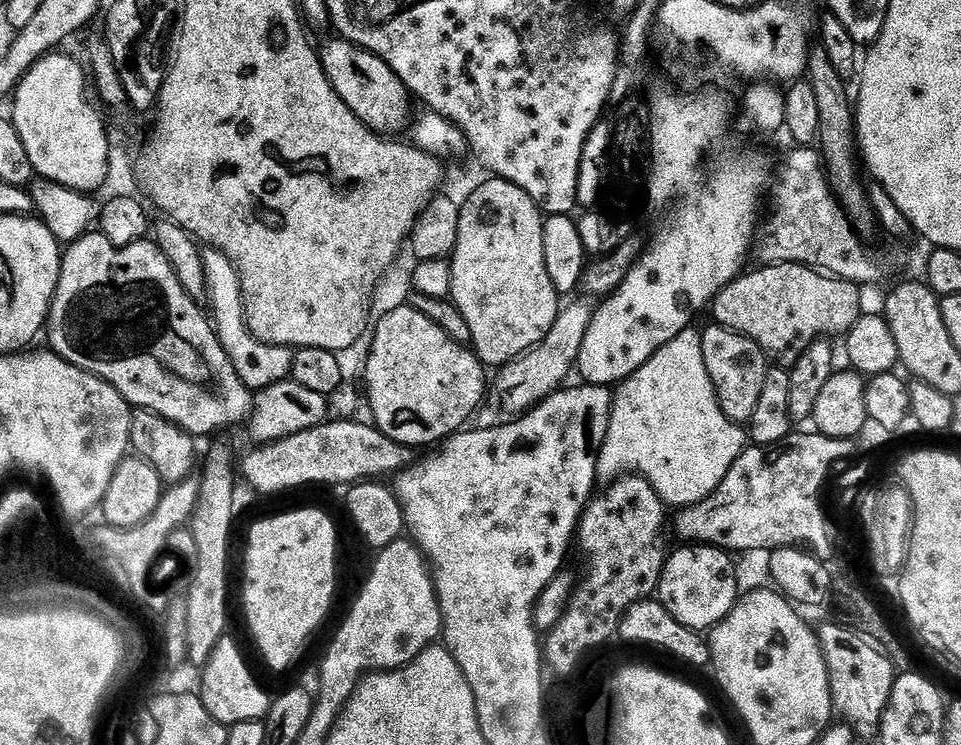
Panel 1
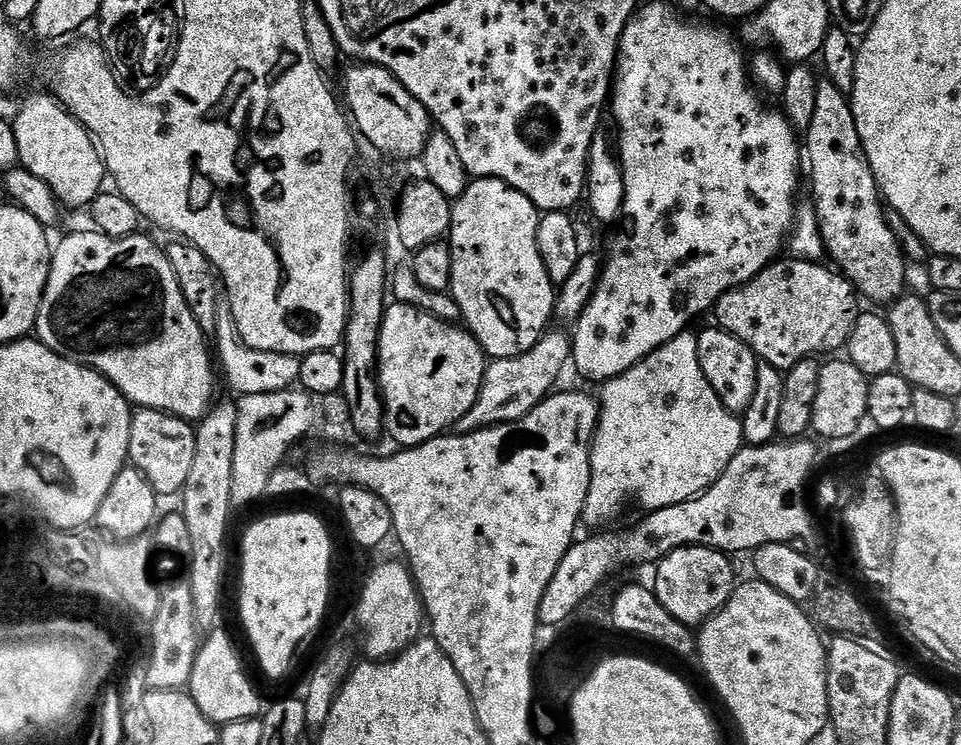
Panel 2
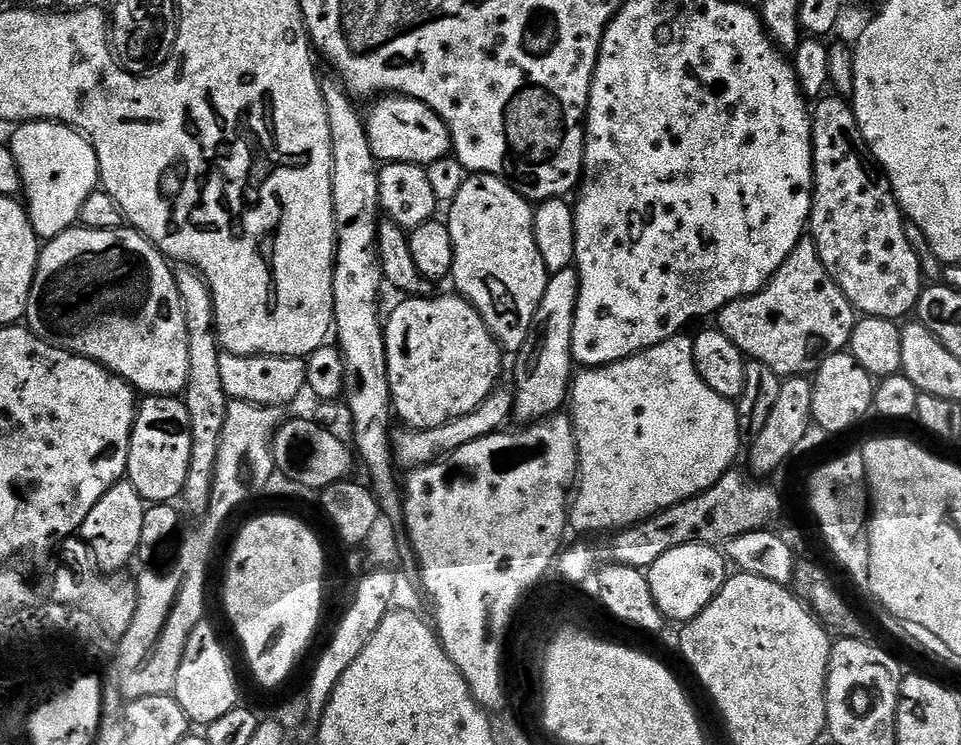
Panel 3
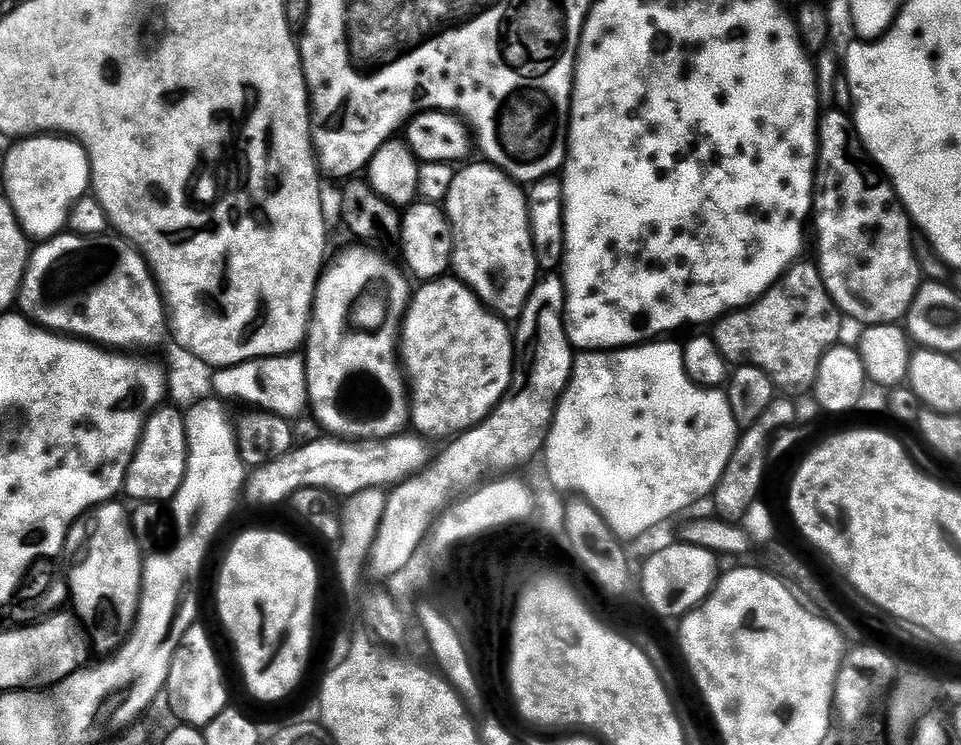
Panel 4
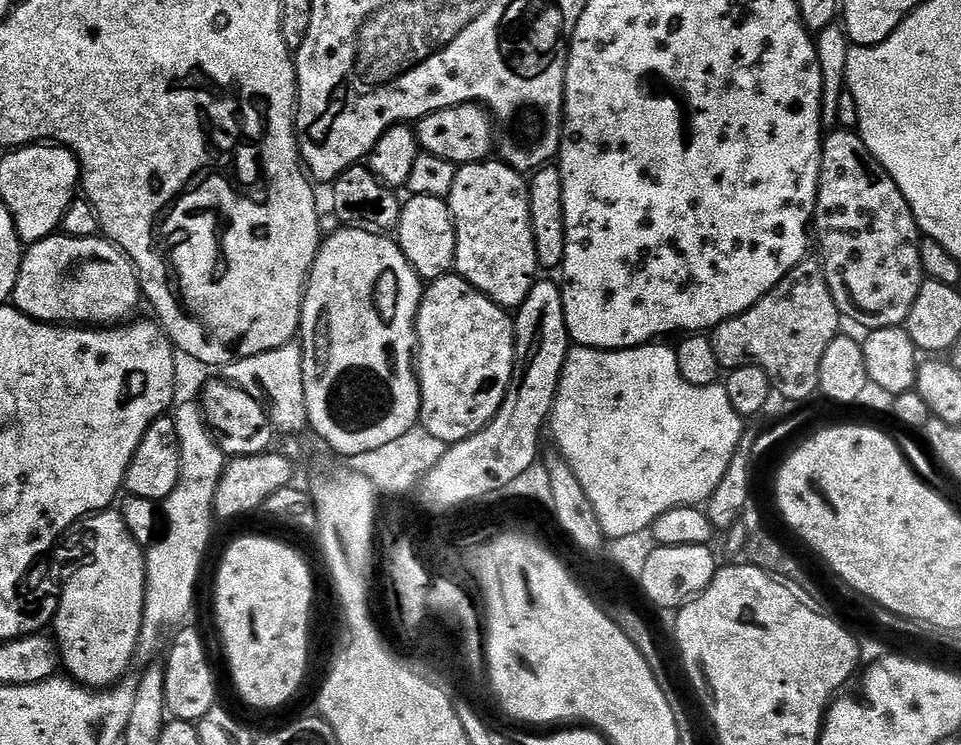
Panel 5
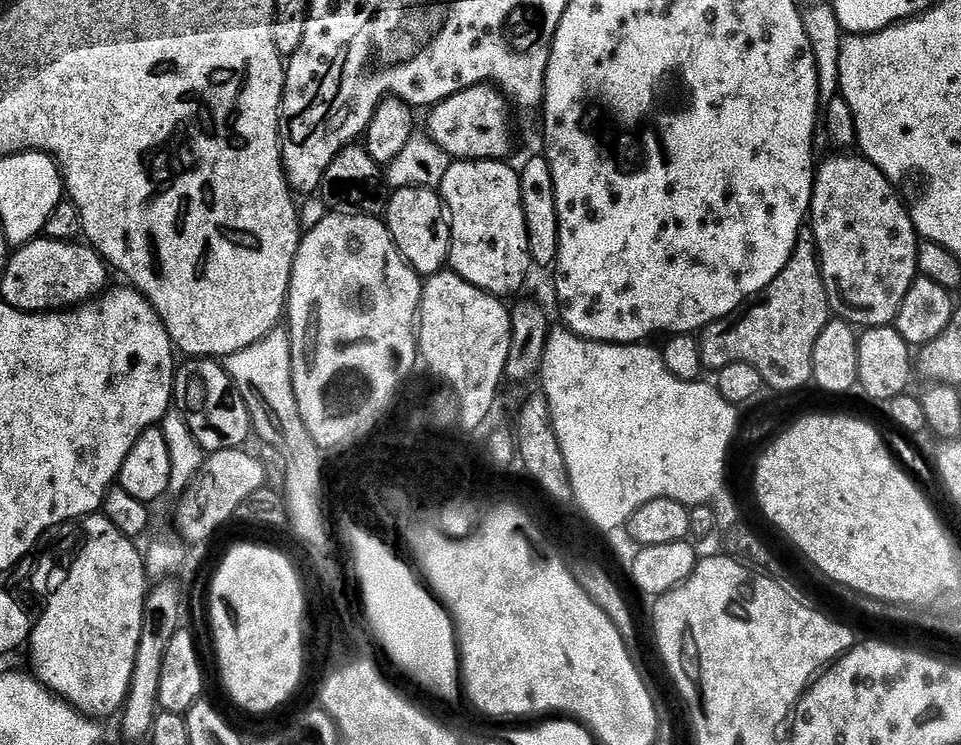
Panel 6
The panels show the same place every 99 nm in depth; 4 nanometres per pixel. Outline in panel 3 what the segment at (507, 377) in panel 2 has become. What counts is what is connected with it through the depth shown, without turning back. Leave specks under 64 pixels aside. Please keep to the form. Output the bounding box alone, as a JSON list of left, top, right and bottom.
[394,387,514,470]

